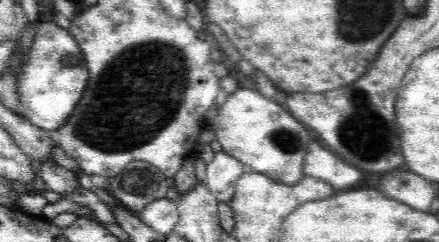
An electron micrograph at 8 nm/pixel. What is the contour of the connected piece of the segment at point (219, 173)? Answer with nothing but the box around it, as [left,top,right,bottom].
[207,152,252,202]

